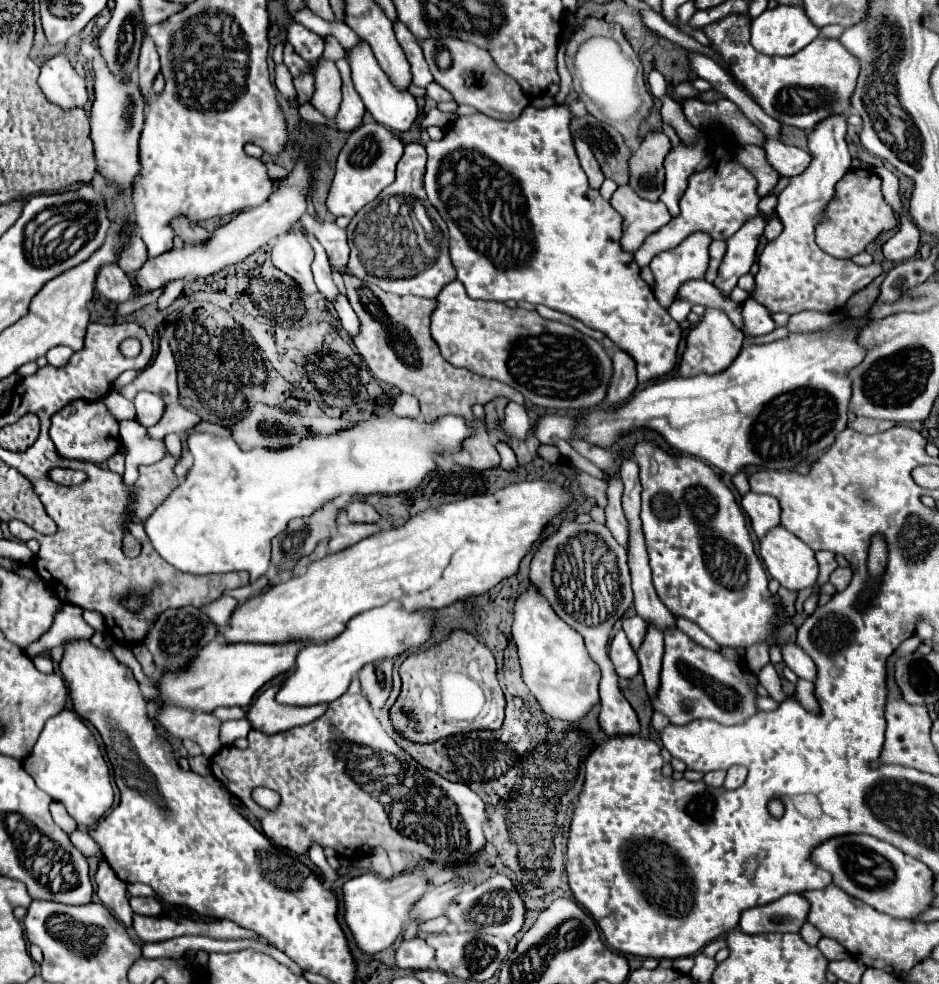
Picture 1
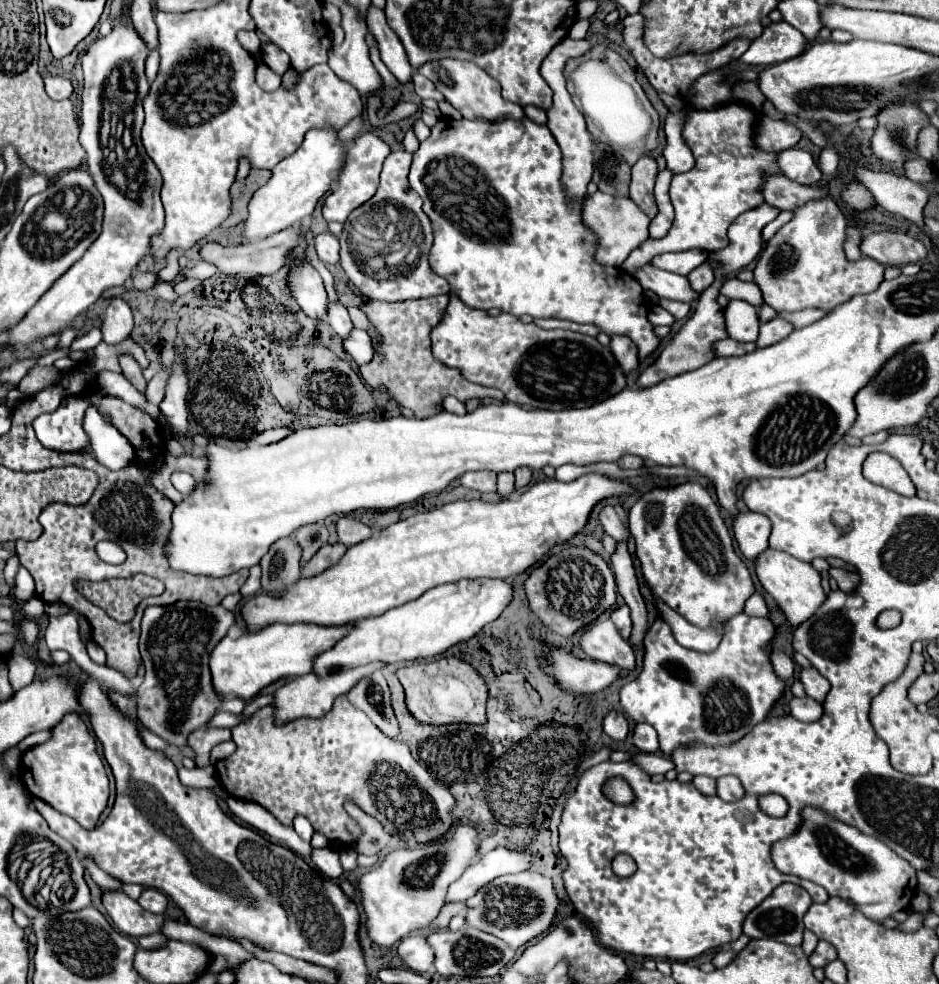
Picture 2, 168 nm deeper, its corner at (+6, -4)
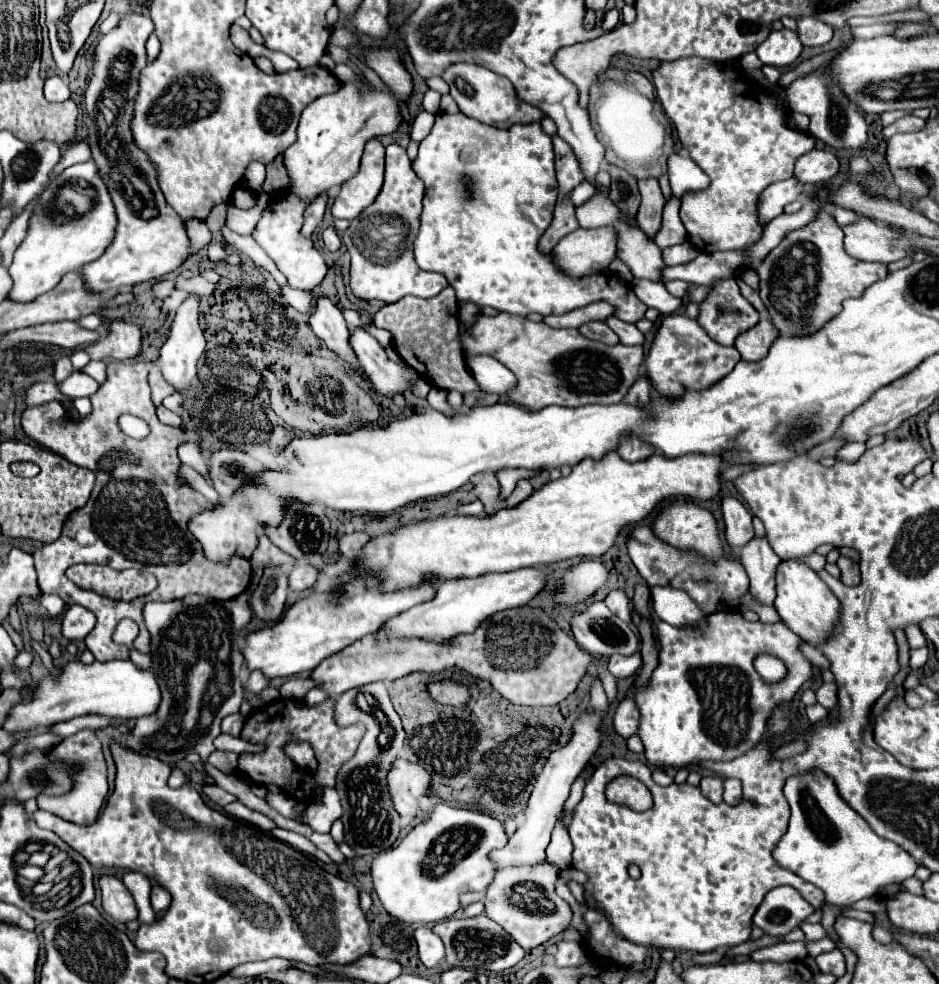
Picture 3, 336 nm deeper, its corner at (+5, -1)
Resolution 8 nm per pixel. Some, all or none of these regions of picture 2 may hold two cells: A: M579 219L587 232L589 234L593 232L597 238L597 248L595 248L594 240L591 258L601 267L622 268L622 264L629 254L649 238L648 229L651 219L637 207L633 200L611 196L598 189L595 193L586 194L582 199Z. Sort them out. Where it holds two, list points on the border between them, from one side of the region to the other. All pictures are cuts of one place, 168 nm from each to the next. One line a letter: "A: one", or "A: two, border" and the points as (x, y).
A: one

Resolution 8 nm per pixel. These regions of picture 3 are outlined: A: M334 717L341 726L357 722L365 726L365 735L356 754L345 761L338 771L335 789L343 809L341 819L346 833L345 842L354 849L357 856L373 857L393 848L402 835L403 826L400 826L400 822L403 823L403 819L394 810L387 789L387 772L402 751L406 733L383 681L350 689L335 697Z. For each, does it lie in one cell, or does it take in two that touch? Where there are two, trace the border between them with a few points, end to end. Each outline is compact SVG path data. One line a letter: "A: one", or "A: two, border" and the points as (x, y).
A: one

